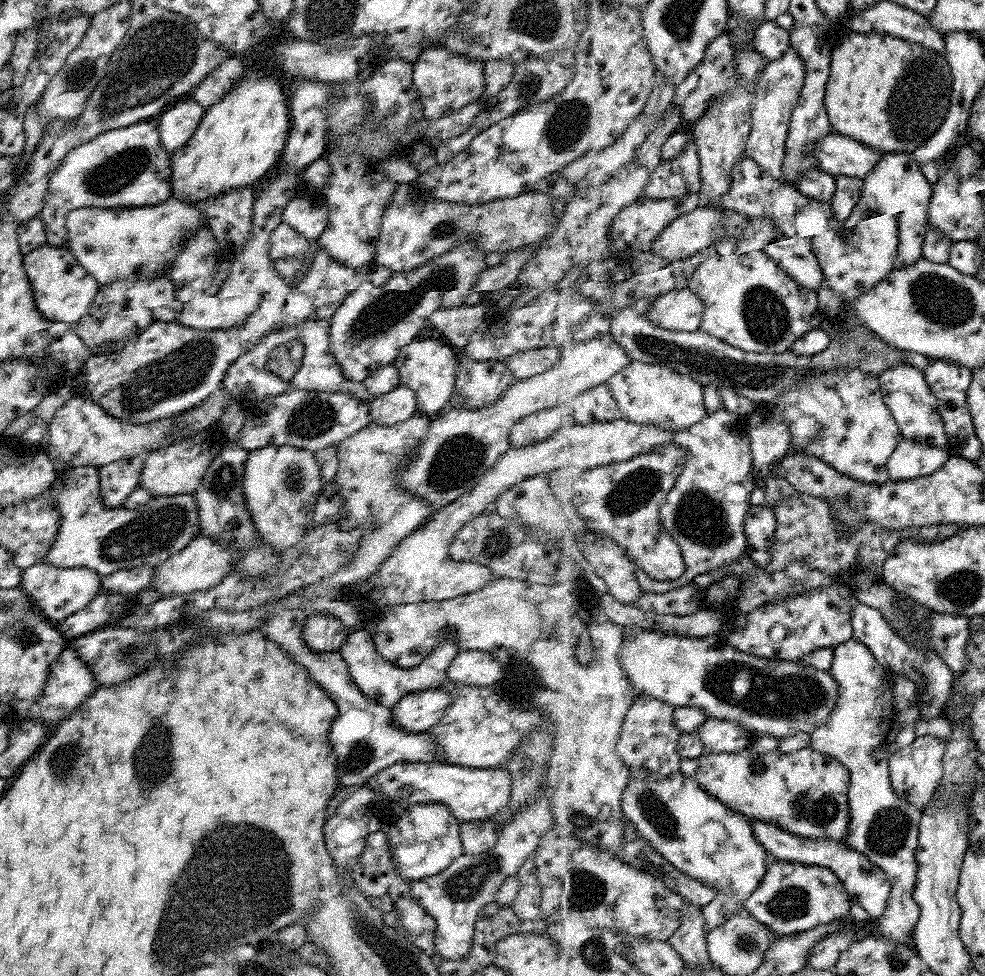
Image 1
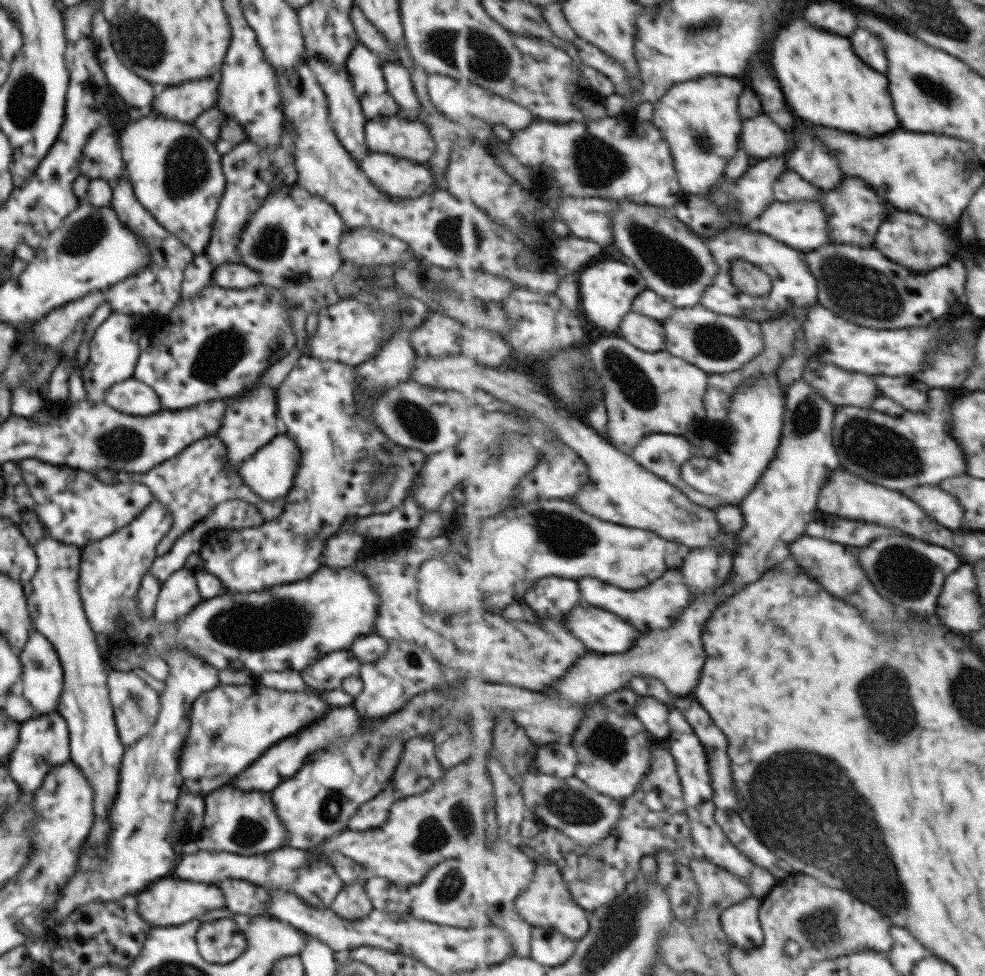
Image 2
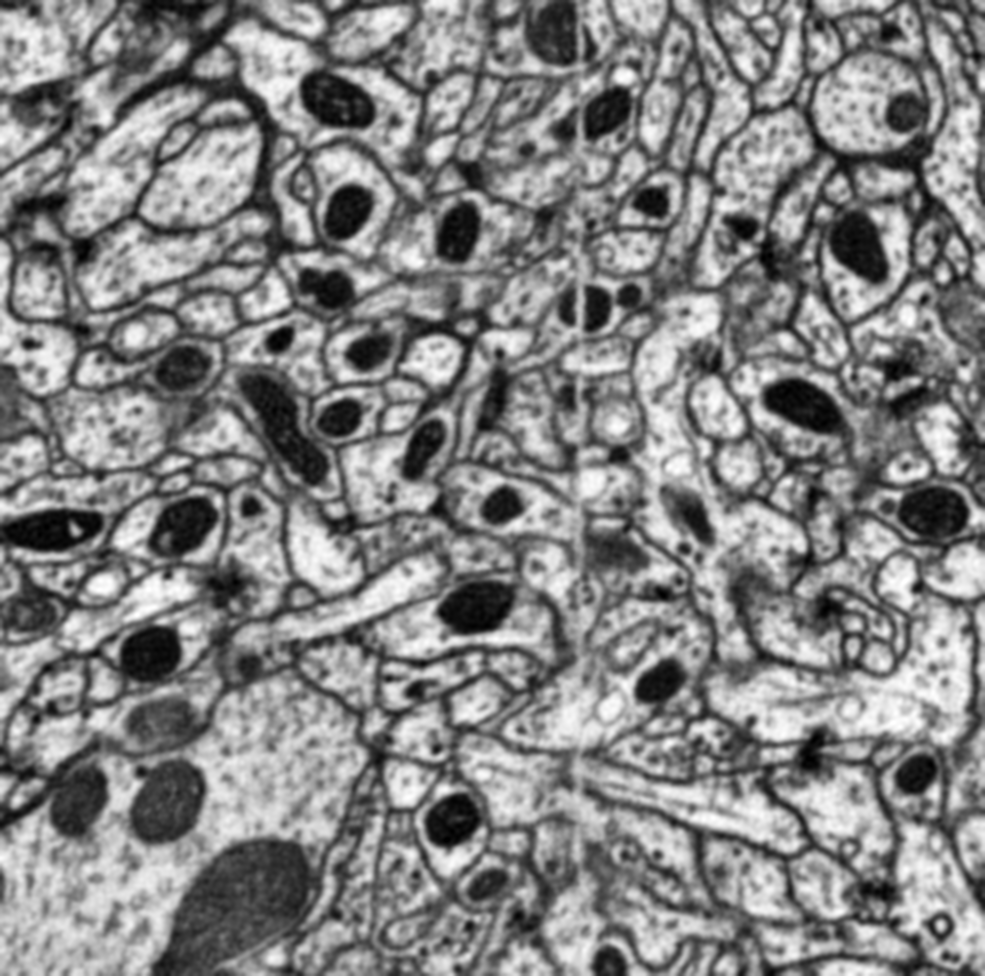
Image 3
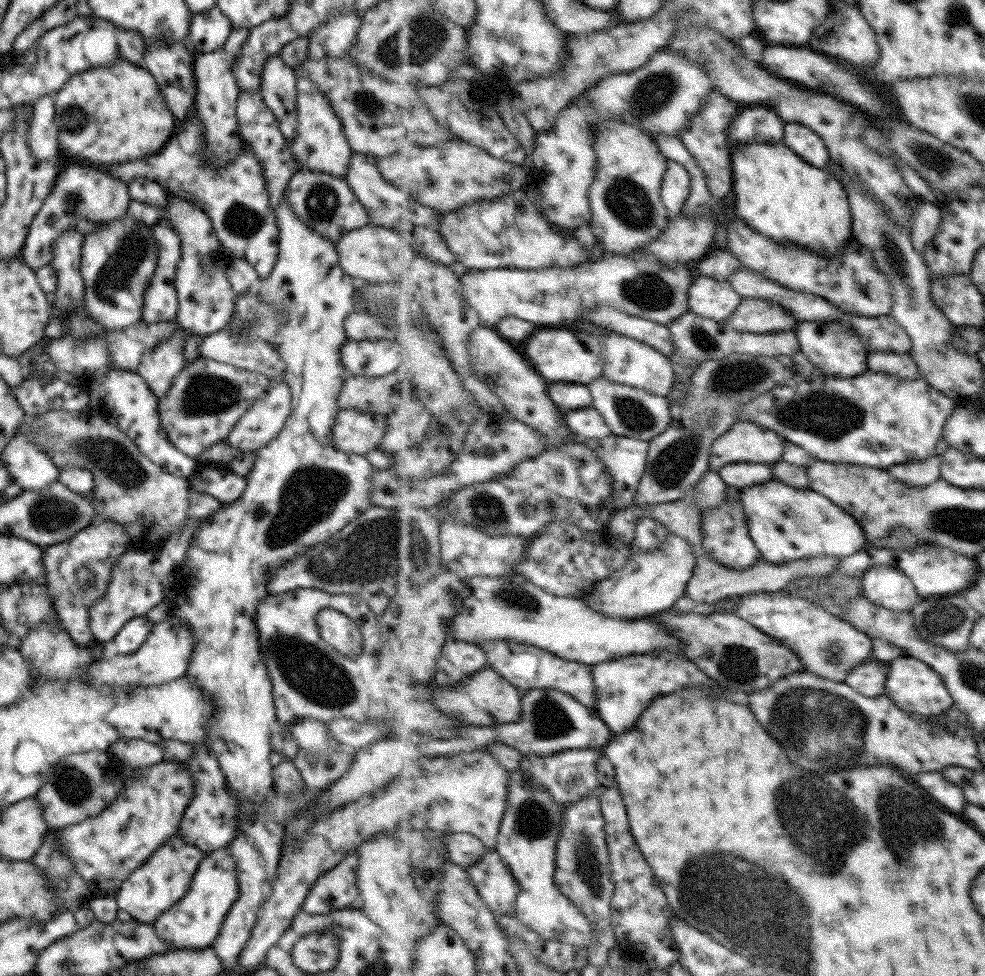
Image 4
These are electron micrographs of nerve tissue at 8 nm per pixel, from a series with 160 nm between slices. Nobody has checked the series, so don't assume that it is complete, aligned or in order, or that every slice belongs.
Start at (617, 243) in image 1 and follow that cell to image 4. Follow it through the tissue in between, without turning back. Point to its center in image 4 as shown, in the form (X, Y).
(325, 204)

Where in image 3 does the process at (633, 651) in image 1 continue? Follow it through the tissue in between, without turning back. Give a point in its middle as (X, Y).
(930, 697)

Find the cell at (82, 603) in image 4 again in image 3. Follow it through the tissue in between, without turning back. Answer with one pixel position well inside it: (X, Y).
(867, 542)

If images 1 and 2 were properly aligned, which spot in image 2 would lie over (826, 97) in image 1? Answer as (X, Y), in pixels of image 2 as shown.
(230, 31)

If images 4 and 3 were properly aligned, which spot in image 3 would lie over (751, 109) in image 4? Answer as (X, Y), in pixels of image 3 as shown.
(233, 109)

